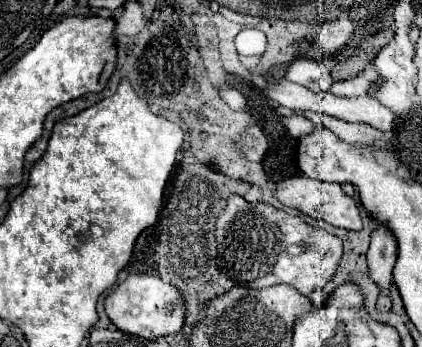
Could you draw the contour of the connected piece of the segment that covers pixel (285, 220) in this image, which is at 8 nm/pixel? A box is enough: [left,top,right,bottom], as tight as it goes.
[215,194,343,296]

